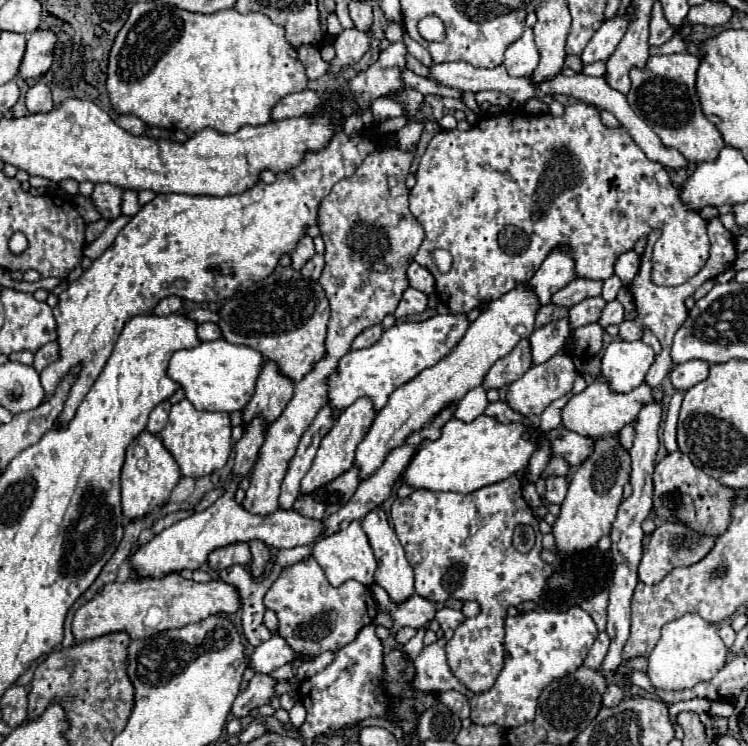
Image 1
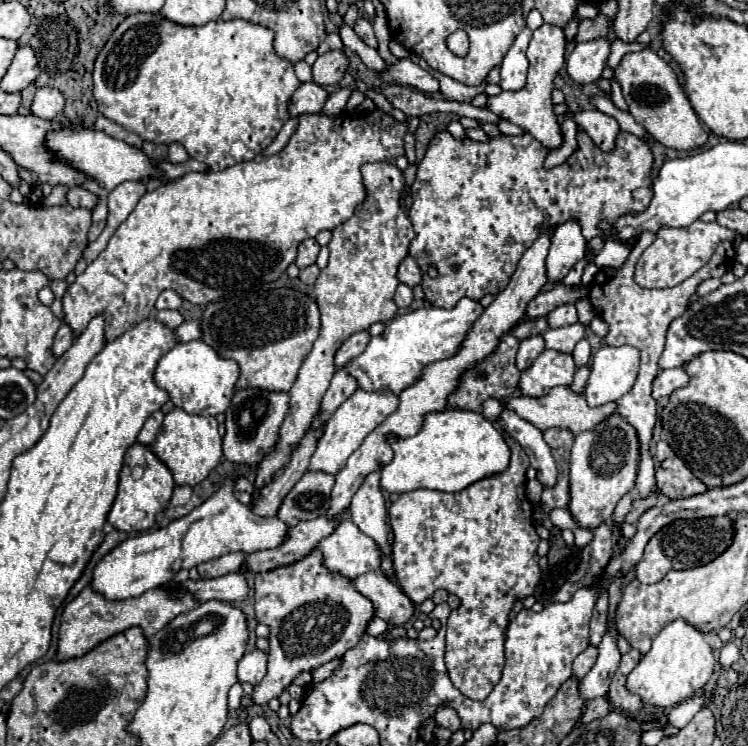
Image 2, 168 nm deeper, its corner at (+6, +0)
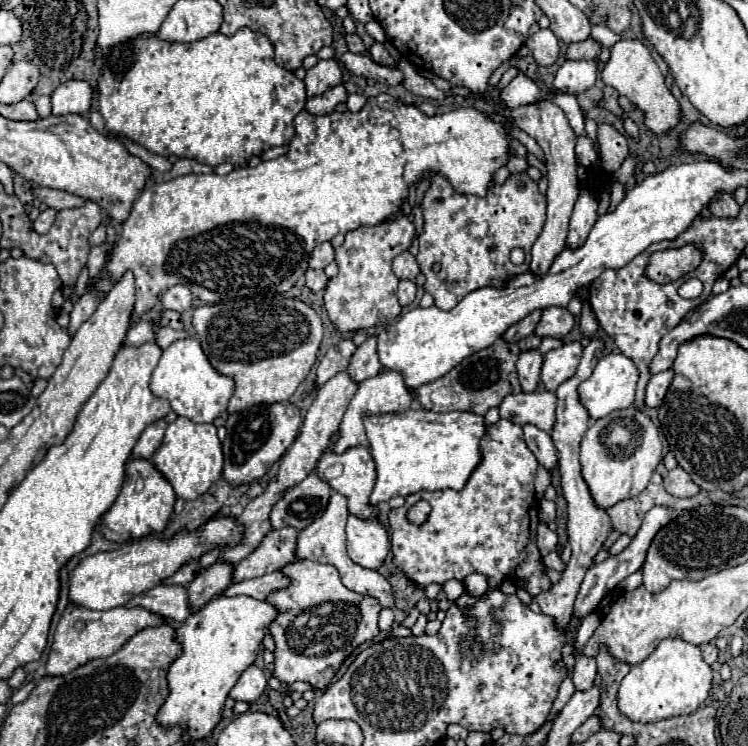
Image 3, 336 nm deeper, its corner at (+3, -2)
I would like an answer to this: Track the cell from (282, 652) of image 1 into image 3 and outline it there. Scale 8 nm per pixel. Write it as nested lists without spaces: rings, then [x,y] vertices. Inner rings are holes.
[[[251,665],[243,671],[237,685],[231,689],[229,697],[233,697],[235,701],[249,703],[249,701],[255,701],[265,689],[267,689],[267,677],[263,669],[259,669],[257,665]]]

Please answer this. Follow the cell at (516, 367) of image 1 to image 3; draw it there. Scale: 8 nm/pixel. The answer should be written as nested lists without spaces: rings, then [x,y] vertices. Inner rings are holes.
[[[499,339],[491,347],[481,349],[479,353],[473,353],[471,357],[463,359],[455,369],[451,369],[437,381],[421,385],[417,389],[417,399],[425,409],[431,411],[473,411],[485,415],[487,409],[499,407],[505,395],[521,391],[519,377],[515,371],[519,353],[521,351],[517,343],[507,343]]]

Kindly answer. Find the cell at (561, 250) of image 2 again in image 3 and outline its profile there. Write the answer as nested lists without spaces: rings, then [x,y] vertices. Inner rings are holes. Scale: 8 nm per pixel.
[[[583,189],[575,203],[573,215],[571,215],[565,245],[571,245],[571,249],[575,249],[575,245],[579,245],[579,241],[583,241],[583,237],[587,237],[587,229],[591,229],[591,225],[595,225],[595,217],[597,217],[597,201],[587,189]]]

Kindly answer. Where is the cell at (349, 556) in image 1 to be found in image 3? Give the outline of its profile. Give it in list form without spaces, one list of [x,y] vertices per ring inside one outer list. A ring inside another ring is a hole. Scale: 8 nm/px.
[[[349,515],[347,553],[357,565],[365,569],[379,569],[389,553],[389,537],[385,527],[377,519],[363,521]]]

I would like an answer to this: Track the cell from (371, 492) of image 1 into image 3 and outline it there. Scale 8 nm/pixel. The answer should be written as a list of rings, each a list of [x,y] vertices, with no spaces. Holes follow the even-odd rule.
[[[283,527],[279,531],[269,531],[261,545],[239,565],[235,567],[233,581],[243,581],[251,577],[261,577],[265,573],[273,573],[283,569],[285,565],[295,561],[295,537],[299,537],[299,529]]]

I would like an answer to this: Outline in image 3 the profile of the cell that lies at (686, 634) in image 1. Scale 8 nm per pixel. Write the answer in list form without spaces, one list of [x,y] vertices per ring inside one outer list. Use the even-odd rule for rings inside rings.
[[[663,639],[657,649],[639,665],[633,665],[619,687],[619,711],[633,721],[653,723],[667,717],[689,715],[699,709],[711,689],[713,669],[705,663],[701,647],[683,639]]]

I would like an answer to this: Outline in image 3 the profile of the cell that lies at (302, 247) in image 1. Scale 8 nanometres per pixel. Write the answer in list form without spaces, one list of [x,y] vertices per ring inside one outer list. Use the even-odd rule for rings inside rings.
[[[319,243],[319,245],[315,245],[315,249],[313,249],[309,267],[311,267],[311,269],[323,269],[323,267],[329,265],[333,259],[335,259],[335,255],[333,255],[331,243]]]

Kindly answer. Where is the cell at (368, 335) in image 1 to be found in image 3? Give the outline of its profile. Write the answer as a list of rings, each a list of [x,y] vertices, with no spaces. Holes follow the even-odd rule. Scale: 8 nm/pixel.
[[[343,339],[341,343],[333,345],[325,357],[321,359],[319,367],[317,367],[317,385],[323,385],[327,383],[331,377],[335,377],[337,373],[345,371],[347,365],[349,365],[349,357],[355,353],[355,343],[351,339]]]

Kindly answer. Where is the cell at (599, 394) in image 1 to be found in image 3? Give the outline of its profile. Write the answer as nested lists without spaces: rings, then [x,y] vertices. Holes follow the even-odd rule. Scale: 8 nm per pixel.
[[[537,391],[507,395],[501,403],[499,413],[503,419],[515,421],[519,425],[531,423],[543,431],[551,431],[555,425],[555,409],[557,409],[555,393]]]

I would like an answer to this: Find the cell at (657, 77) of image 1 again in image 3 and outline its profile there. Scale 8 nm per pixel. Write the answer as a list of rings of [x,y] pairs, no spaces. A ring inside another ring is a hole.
[[[623,39],[615,43],[611,47],[611,59],[603,65],[601,79],[605,81],[605,85],[615,87],[619,95],[625,95],[643,113],[645,127],[655,135],[667,135],[673,127],[679,125],[681,107],[673,97],[671,89],[665,85],[665,77],[657,67],[657,63],[653,61],[649,49],[643,45],[643,41]]]

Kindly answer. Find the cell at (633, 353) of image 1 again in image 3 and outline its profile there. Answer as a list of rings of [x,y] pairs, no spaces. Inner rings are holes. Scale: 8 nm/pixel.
[[[609,353],[599,359],[593,375],[579,385],[581,403],[587,407],[593,419],[601,419],[617,409],[627,409],[633,405],[637,379],[639,379],[639,371],[635,369],[635,363],[629,357],[623,357],[623,353]]]

